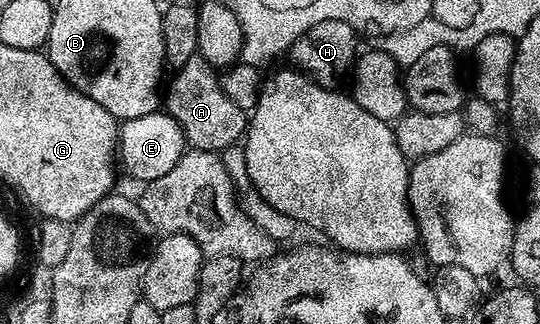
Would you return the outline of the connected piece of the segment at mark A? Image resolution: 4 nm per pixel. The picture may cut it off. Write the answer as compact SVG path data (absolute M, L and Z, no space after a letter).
M195 57L187 60L169 82L169 91L163 94L163 110L183 128L186 143L194 150L220 152L229 145L240 143L247 133L247 114L223 92L218 71L207 60Z

